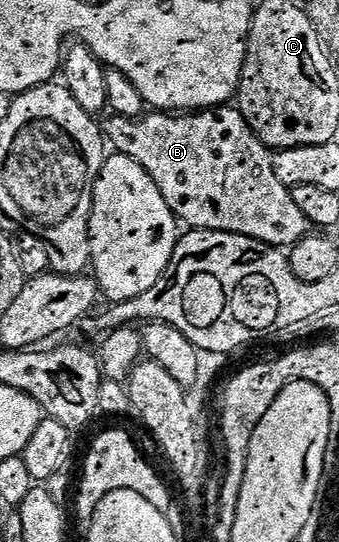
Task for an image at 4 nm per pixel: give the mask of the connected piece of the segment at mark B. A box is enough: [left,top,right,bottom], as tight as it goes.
[103,104,307,248]

